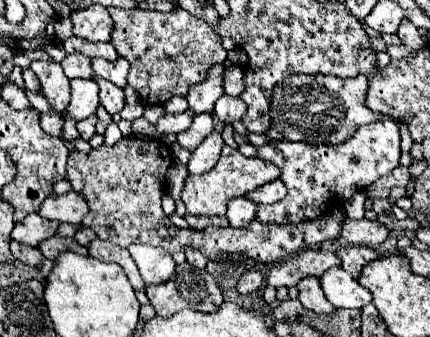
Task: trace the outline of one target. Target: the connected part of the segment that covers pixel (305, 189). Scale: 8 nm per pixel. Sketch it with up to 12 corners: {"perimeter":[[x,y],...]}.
{"perimeter":[[382,117],[340,145],[276,141],[258,157],[288,195],[258,219],[304,223],[390,175],[400,129]]}

